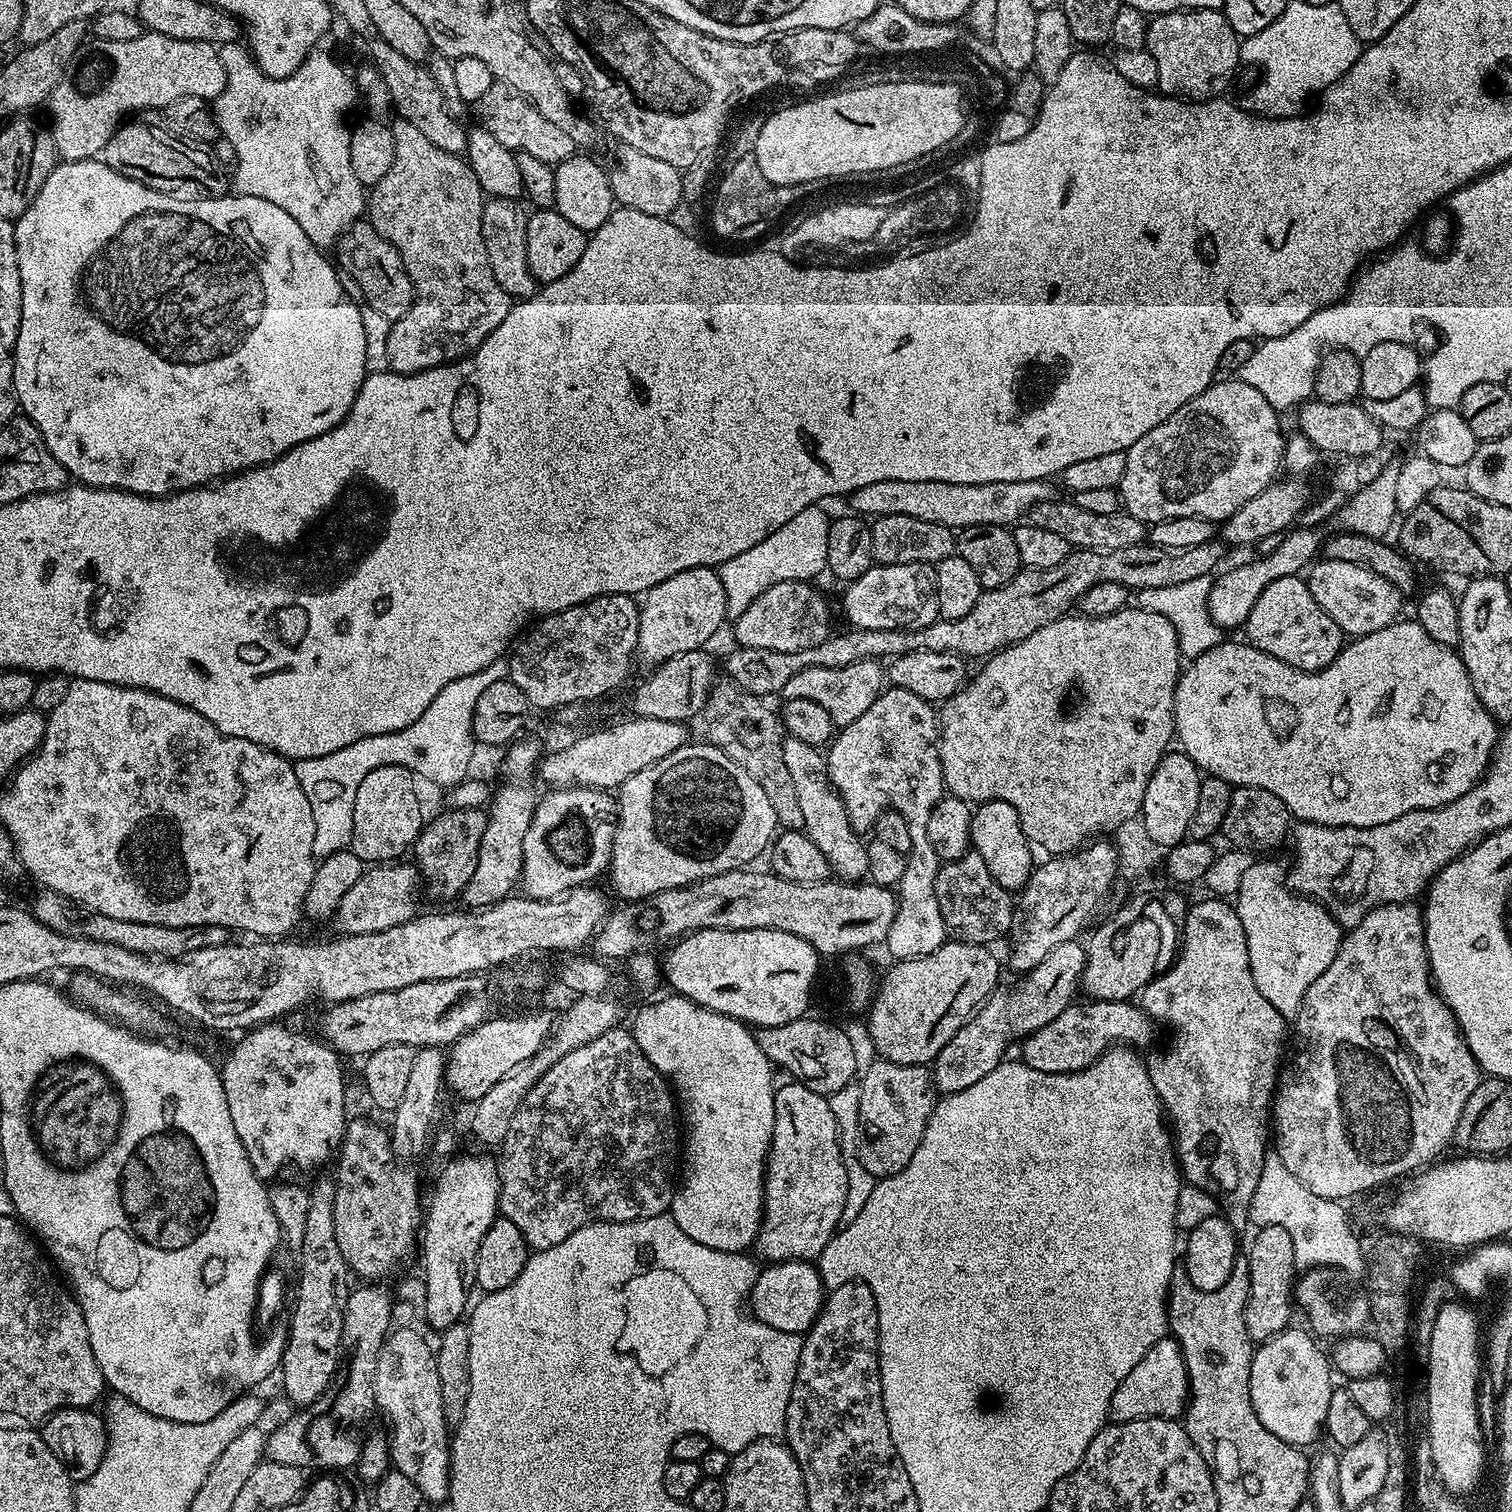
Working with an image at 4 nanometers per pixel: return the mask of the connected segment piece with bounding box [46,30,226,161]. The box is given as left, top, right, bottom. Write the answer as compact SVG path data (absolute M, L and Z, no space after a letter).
M145 30L138 38L130 42L106 42L93 39L85 43L72 57L66 74L46 101L46 109L52 115L50 131L56 143L56 155L61 161L90 160L103 153L106 142L120 129L120 125L129 119L131 112L144 112L147 108L163 110L170 102L178 98L193 96L212 102L222 94L226 86L226 70L217 45L197 40L179 40L166 38Z

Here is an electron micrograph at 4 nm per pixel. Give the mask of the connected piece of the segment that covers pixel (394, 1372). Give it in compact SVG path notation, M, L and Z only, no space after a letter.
M400 1328L389 1331L388 1337L384 1339L382 1350L378 1354L378 1371L374 1377L374 1394L376 1395L376 1408L386 1419L392 1423L392 1436L390 1435L390 1464L393 1469L402 1474L406 1474L406 1478L410 1478L410 1482L414 1482L414 1486L418 1486L418 1490L422 1490L424 1497L428 1499L429 1504L439 1506L440 1503L447 1501L450 1496L450 1469L452 1466L452 1453L450 1451L450 1425L446 1422L444 1411L442 1410L442 1386L438 1382L438 1366L434 1355L433 1345L427 1344L418 1333L412 1328Z

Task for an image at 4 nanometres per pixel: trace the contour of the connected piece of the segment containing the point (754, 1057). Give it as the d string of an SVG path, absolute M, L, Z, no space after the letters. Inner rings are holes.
M668 994L665 1000L656 1000L648 1004L630 1023L630 1031L634 1042L646 1054L648 1061L655 1066L660 1075L668 1081L675 1099L678 1101L678 1112L682 1117L682 1128L688 1131L688 1145L682 1148L682 1176L684 1181L679 1181L678 1190L672 1193L672 1206L670 1215L674 1222L678 1222L678 1230L682 1234L694 1238L694 1242L702 1242L702 1246L710 1246L714 1250L723 1252L744 1252L751 1249L756 1241L756 1235L760 1232L760 1219L764 1216L764 1169L768 1162L768 1153L772 1151L772 1135L774 1134L774 1110L776 1109L776 1088L772 1084L772 1072L774 1066L762 1054L758 1046L753 1029L745 1024L743 1020L736 1020L733 1016L718 1014L709 1008L703 1008L687 1000L684 996Z

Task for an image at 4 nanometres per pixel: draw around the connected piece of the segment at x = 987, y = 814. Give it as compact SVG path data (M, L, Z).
M988 800L985 804L975 805L970 822L970 838L971 851L982 854L982 862L986 862L990 874L994 874L994 878L1003 888L1023 889L1032 876L1034 848L1022 830L1022 822L1018 822L1018 810L1014 810L1010 802Z

